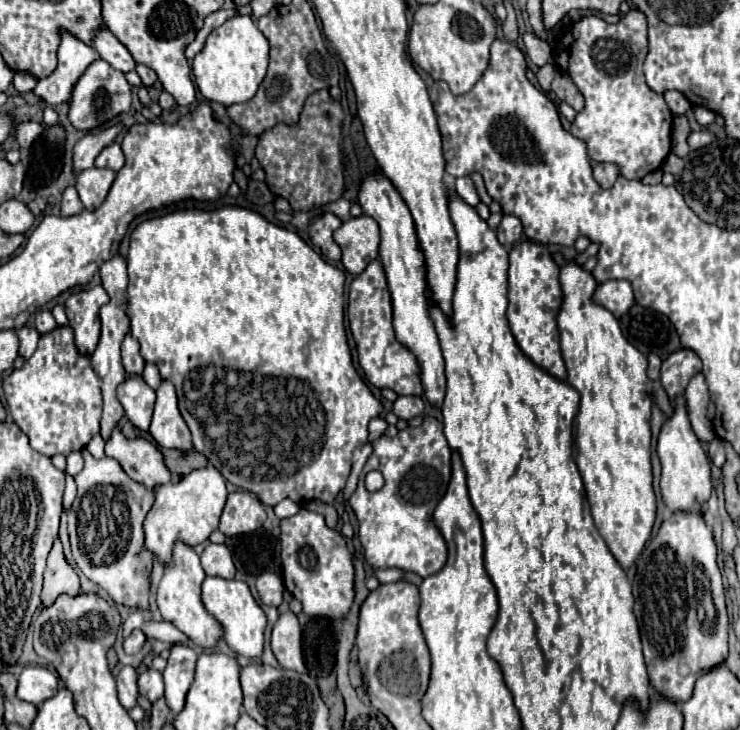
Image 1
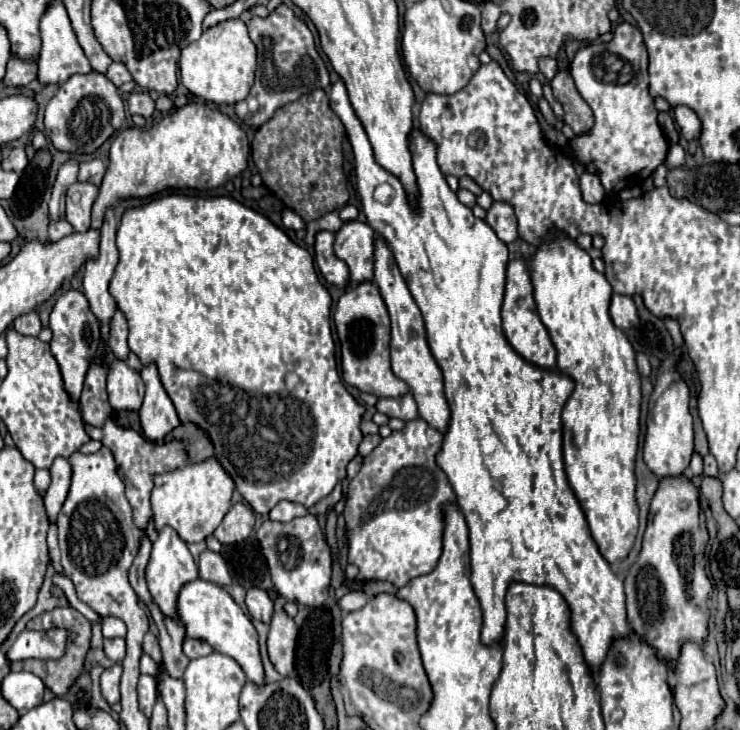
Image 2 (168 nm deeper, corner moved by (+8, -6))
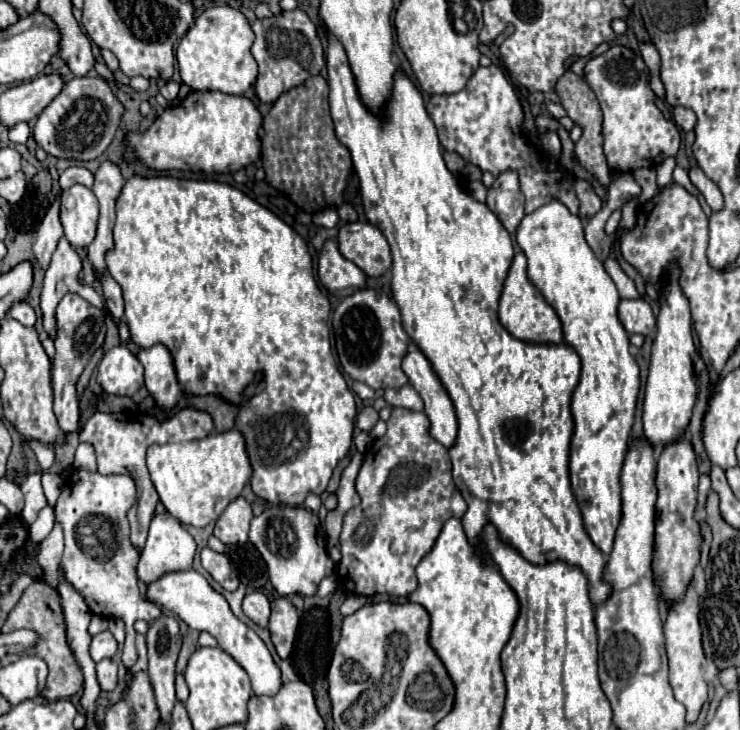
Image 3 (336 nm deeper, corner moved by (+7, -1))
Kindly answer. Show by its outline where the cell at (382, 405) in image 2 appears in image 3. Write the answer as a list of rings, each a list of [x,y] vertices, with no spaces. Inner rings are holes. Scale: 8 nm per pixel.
[[[404,385],[400,389],[386,389],[384,399],[390,407],[402,407],[402,409],[410,409],[410,411],[422,411],[424,409],[422,399],[414,391],[412,385]]]

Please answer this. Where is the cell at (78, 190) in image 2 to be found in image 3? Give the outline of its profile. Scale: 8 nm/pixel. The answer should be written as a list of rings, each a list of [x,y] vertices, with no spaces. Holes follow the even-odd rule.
[[[72,185],[62,191],[60,221],[64,235],[72,247],[88,247],[96,235],[98,203],[92,189],[84,185]]]

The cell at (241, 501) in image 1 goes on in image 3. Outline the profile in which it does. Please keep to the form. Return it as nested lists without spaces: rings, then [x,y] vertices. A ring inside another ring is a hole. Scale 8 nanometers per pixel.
[[[238,497],[218,517],[214,535],[226,545],[246,543],[250,521],[252,521],[252,507],[244,497]]]

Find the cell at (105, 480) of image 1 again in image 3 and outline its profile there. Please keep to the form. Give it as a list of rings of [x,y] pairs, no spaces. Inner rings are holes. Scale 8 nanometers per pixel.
[[[76,469],[68,475],[62,487],[62,493],[58,497],[58,503],[54,507],[56,519],[64,529],[62,565],[66,571],[66,579],[86,597],[90,613],[102,615],[102,617],[120,617],[126,623],[126,643],[122,649],[122,663],[126,669],[130,669],[138,659],[136,645],[134,645],[134,637],[136,637],[134,623],[138,619],[144,619],[146,623],[150,623],[162,615],[156,605],[142,599],[140,587],[138,587],[136,565],[138,565],[140,553],[130,543],[130,525],[128,525],[128,509],[134,505],[134,501],[136,501],[136,487],[130,475],[100,475],[98,471],[92,473],[92,471]]]

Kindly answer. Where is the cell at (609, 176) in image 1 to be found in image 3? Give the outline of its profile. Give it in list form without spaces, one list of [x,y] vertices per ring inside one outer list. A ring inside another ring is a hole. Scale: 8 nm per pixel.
[[[576,179],[574,189],[576,189],[576,195],[580,199],[580,215],[582,217],[592,217],[594,213],[600,211],[602,201],[598,199],[594,187],[586,179]]]

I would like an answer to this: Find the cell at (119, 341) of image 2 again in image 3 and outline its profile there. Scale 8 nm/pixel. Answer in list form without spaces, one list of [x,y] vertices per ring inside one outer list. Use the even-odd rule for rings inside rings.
[[[104,273],[100,277],[102,289],[104,289],[104,297],[106,297],[106,307],[114,319],[116,325],[120,325],[122,317],[124,317],[124,299],[122,299],[122,289],[120,285],[110,277],[110,273]]]

